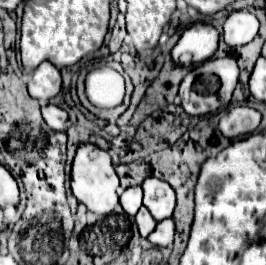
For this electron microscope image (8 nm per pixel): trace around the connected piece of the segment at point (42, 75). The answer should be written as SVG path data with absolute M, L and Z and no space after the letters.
M44 62L40 64L30 82L28 82L28 92L36 98L36 100L50 100L54 98L58 92L62 90L62 78L60 78L60 70L50 64L50 62Z

